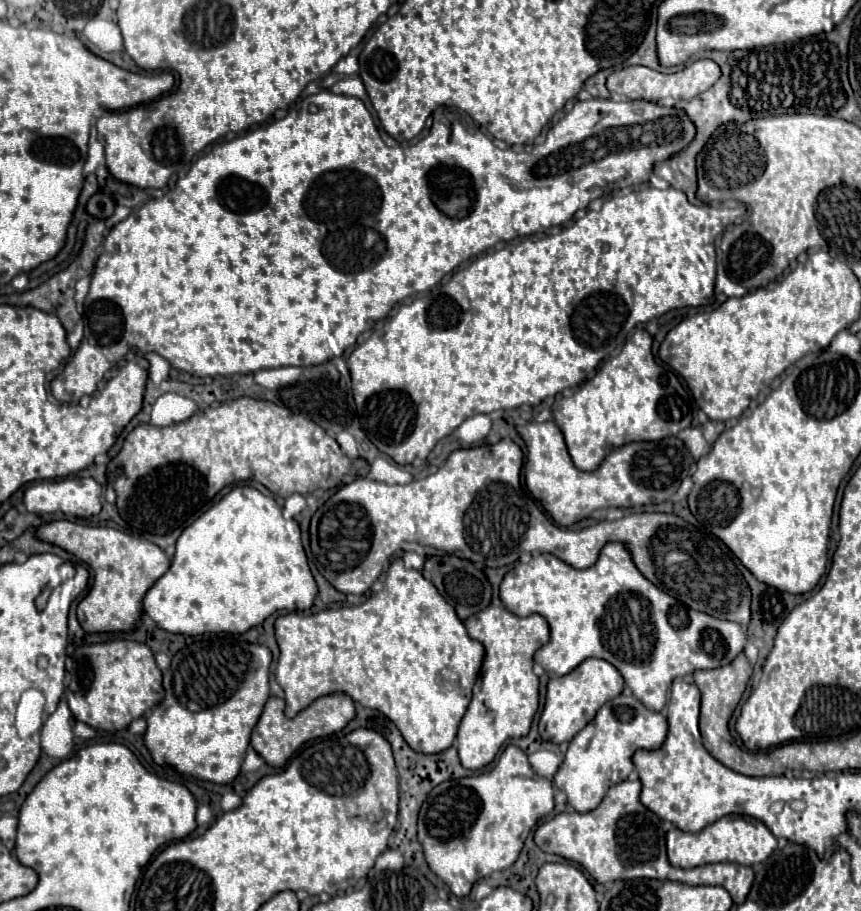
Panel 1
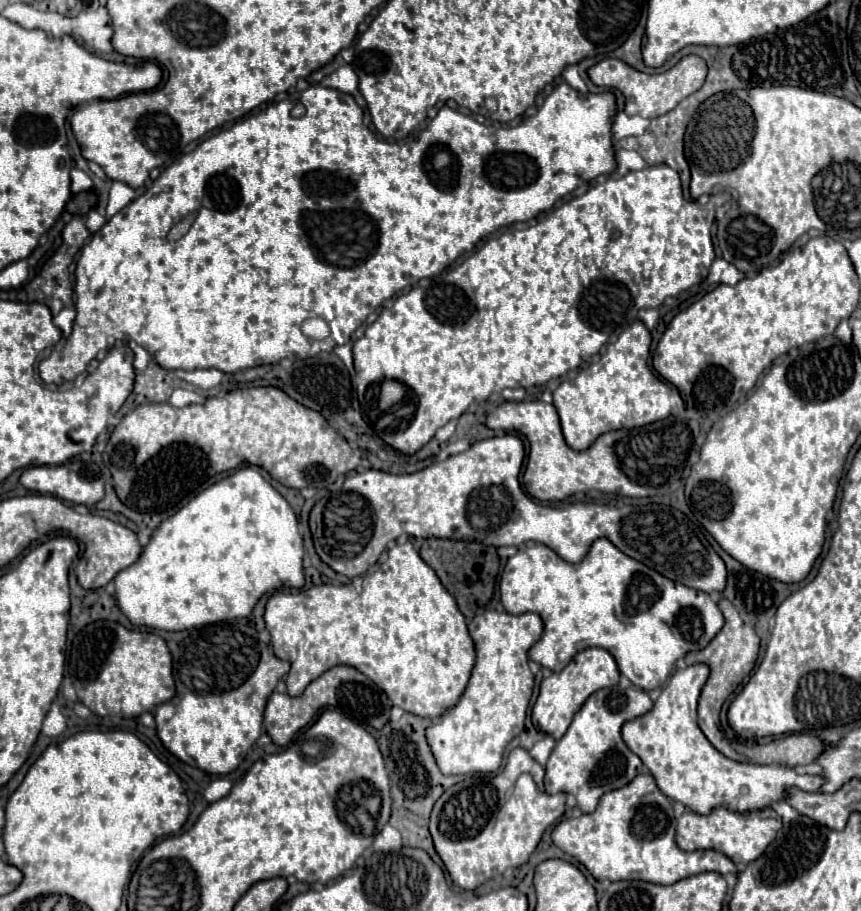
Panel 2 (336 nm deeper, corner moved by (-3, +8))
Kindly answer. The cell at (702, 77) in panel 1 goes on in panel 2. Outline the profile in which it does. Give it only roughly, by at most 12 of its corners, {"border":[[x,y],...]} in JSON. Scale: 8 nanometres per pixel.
{"border":[[691,54],[663,74],[605,58],[587,74],[625,94],[625,114],[657,118],[707,78]]}

